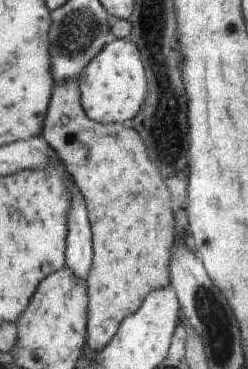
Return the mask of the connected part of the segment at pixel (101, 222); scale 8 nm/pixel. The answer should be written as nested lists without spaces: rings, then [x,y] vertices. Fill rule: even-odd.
[[[65,80],[54,88],[43,137],[56,149],[74,181],[82,184],[88,203],[97,251],[88,281],[88,345],[102,352],[118,335],[123,321],[143,307],[147,295],[169,283],[167,263],[175,241],[169,190],[149,159],[139,130],[95,121],[83,105],[79,80]]]

